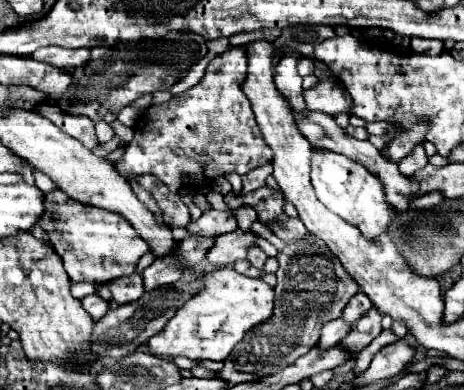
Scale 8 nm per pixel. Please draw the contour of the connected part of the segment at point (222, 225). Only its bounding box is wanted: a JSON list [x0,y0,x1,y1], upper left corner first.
[186,210,236,236]

